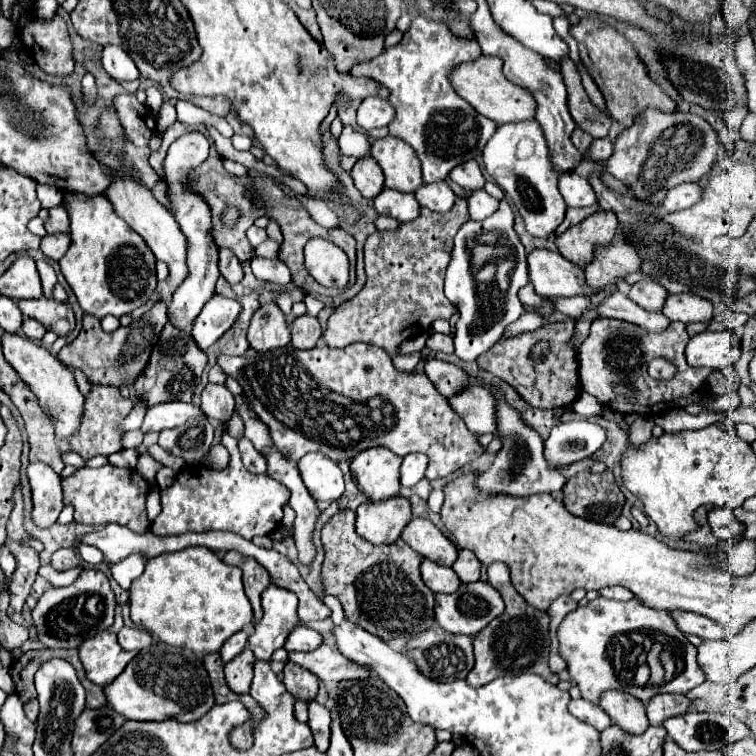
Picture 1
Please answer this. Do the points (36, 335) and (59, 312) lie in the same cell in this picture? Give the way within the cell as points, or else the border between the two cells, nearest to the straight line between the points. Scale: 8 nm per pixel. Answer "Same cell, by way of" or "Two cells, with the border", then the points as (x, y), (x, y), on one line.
Two cells, with the border (24, 317), (32, 317), (33, 319), (36, 319), (37, 321), (39, 321), (39, 323), (42, 323), (42, 326), (45, 327), (46, 331)

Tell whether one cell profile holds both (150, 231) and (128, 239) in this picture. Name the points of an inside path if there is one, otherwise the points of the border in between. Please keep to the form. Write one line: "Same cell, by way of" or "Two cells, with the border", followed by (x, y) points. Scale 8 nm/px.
Two cells, with the border (104, 194), (111, 202), (115, 213), (133, 231), (136, 231), (143, 237), (149, 249), (155, 255), (156, 260)

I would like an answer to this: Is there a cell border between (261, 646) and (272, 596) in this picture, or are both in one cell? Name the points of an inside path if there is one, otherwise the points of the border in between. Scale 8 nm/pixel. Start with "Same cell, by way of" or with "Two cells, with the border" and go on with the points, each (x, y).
Same cell, by way of (270, 631), (275, 608)

